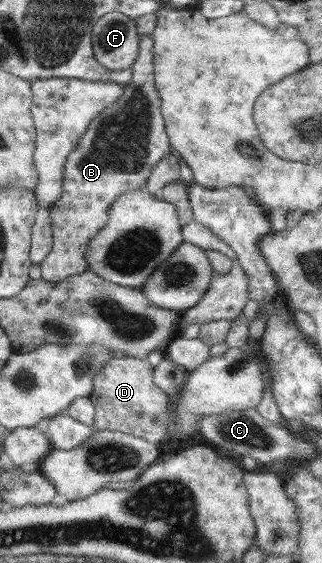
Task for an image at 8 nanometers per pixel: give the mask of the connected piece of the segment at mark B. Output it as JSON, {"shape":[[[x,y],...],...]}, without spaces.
{"shape":[[[152,33],[139,35],[139,54],[131,66],[132,79],[123,86],[124,94],[120,100],[110,104],[94,118],[86,132],[80,137],[74,150],[67,156],[62,174],[62,196],[50,208],[50,226],[53,247],[46,259],[39,265],[42,279],[58,282],[66,277],[80,274],[88,269],[86,248],[96,232],[106,226],[110,216],[110,206],[122,192],[132,192],[143,188],[152,168],[166,154],[170,153],[169,138],[165,130],[165,121],[160,114],[160,96],[154,86],[154,40]]]}

